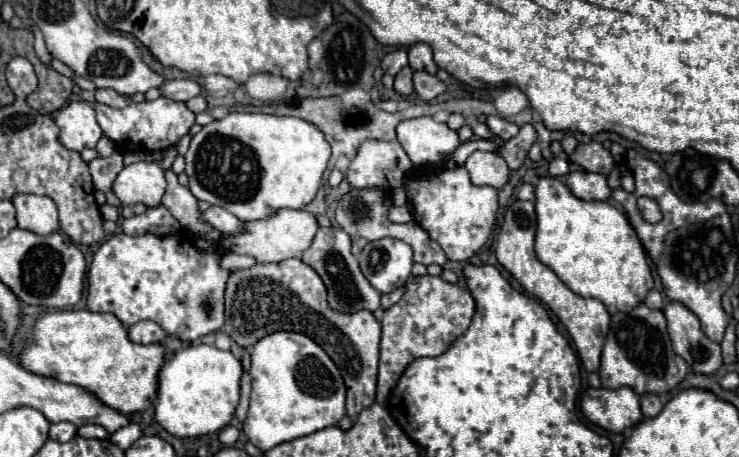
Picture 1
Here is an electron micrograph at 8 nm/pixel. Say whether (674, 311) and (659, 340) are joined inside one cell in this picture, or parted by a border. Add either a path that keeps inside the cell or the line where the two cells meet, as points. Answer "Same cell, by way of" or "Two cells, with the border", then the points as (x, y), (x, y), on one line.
Two cells, with the border (661, 310), (666, 317), (668, 334), (670, 335), (673, 349), (676, 351), (676, 354), (684, 358), (690, 370)

